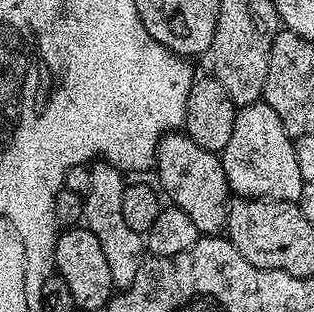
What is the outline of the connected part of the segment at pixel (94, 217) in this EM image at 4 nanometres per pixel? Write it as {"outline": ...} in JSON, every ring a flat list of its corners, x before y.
{"outline":[[99,159,90,166,89,191,83,199,83,221,85,228,93,231,101,243,101,251,105,251,105,259,109,262,111,284,116,290,127,289,137,276,137,271,145,260,144,234,133,231,129,223,125,223,125,215,121,215,121,195,128,182,124,170]]}

